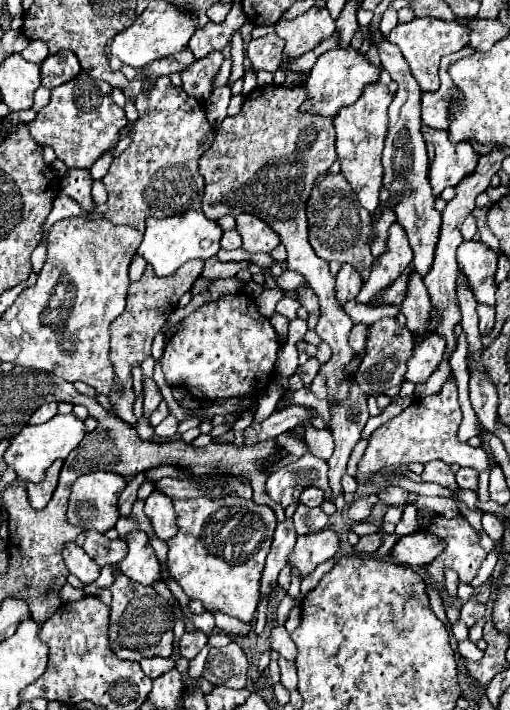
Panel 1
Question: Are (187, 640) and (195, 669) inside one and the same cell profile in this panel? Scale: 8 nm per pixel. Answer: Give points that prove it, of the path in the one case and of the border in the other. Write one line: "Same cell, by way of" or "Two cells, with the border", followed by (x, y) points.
Two cells, with the border (189, 661), (192, 661), (200, 653), (200, 651), (207, 645), (207, 643)

